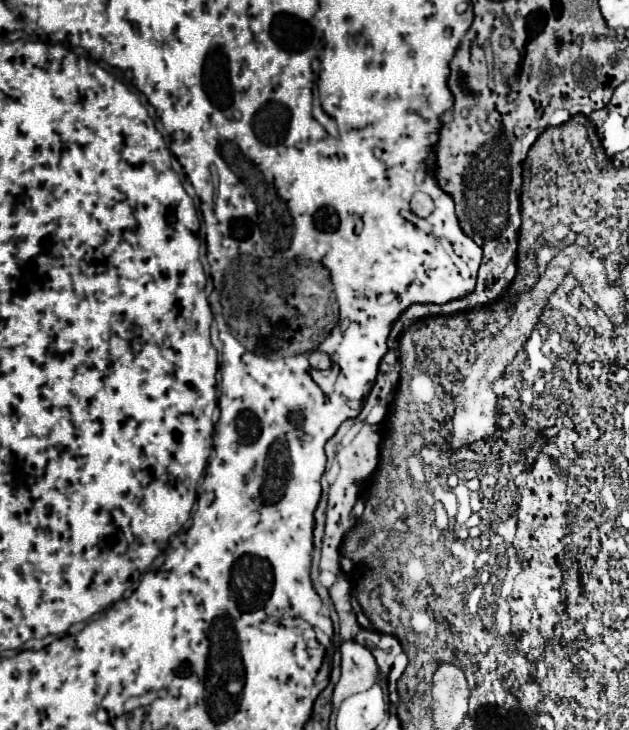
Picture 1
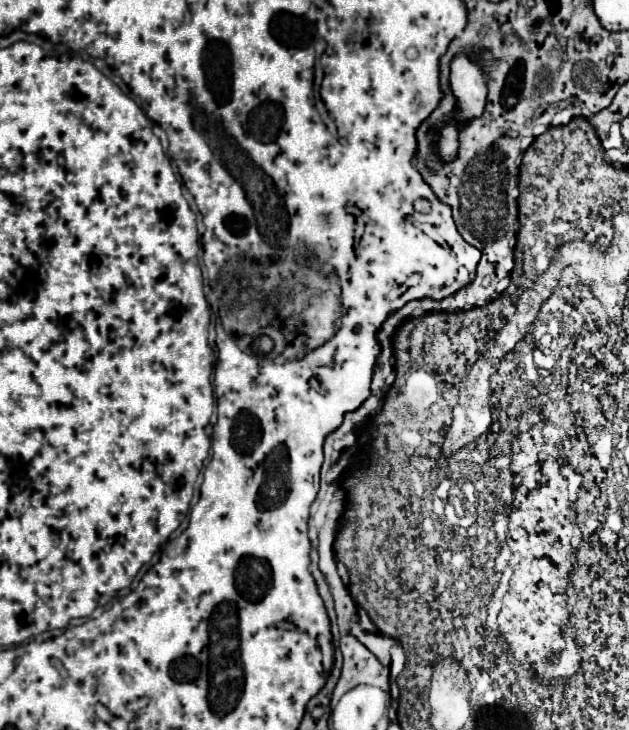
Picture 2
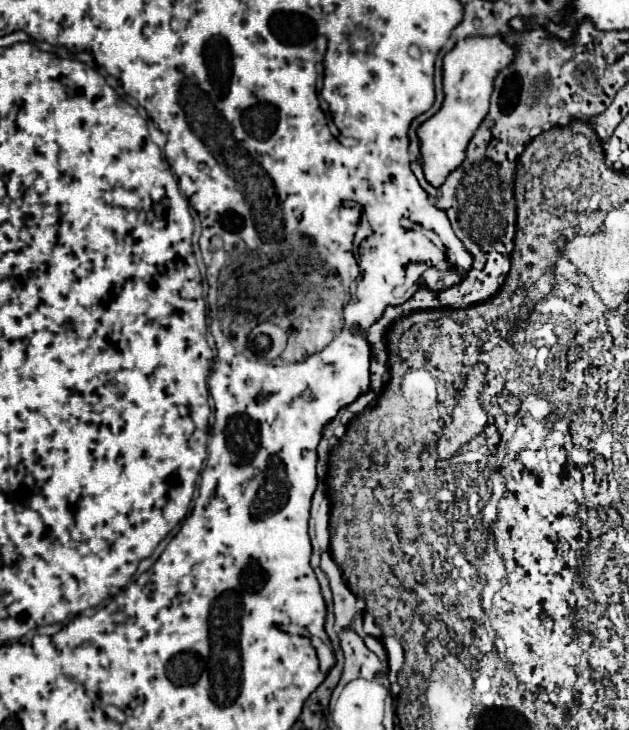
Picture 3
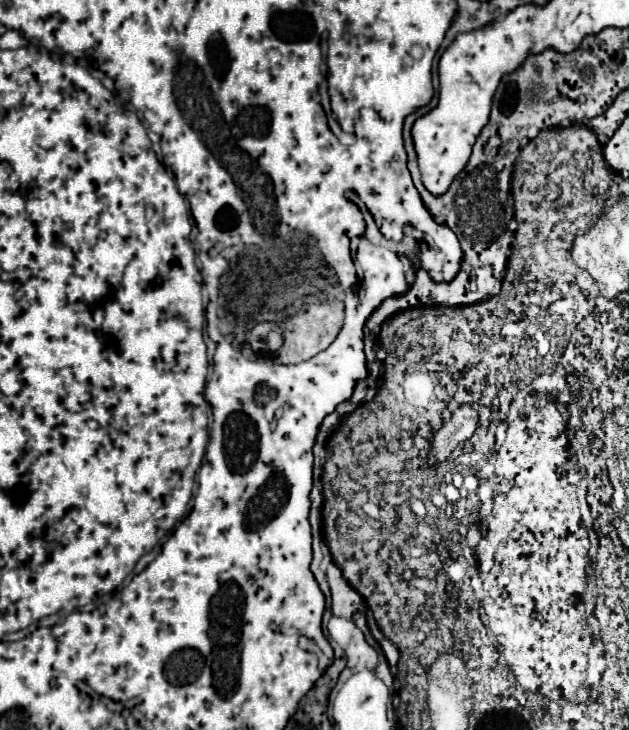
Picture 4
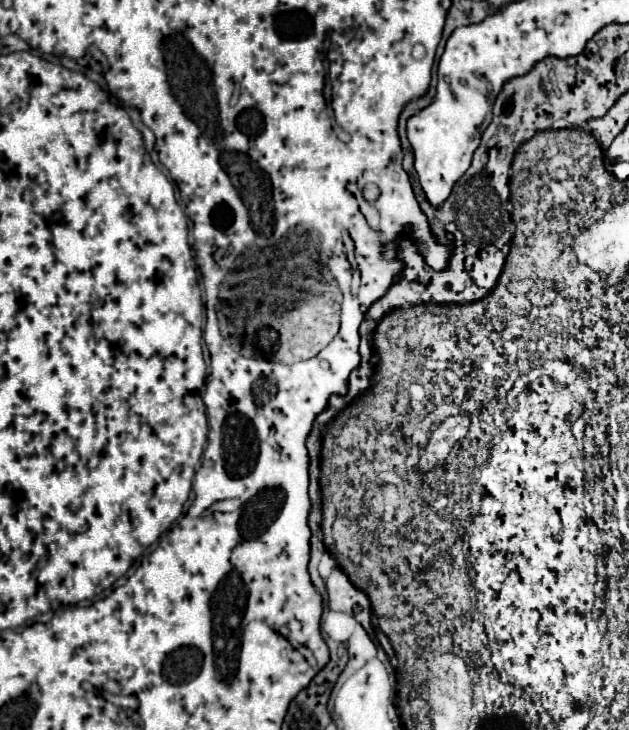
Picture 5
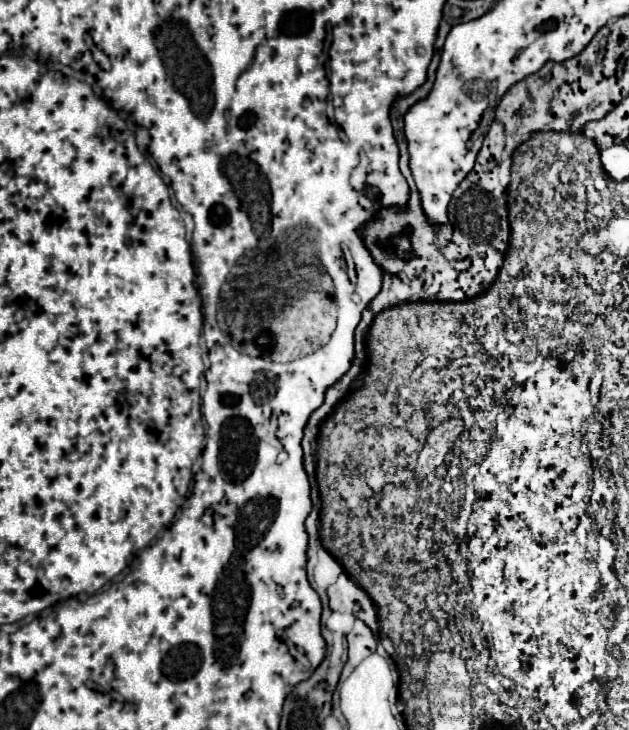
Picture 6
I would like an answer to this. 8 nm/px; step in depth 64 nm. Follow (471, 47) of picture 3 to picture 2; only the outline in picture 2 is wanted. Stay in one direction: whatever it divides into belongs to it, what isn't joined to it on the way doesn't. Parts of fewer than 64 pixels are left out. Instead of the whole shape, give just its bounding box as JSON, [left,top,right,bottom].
[438,56,486,160]

